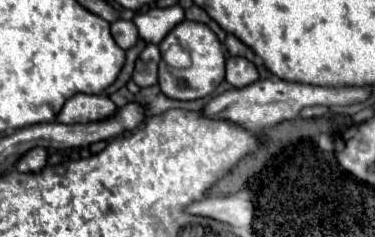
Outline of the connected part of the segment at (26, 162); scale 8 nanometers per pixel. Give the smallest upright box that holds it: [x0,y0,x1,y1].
[17,146,47,172]

